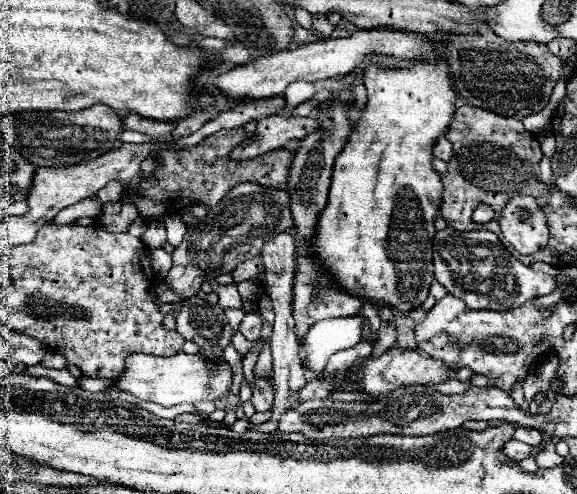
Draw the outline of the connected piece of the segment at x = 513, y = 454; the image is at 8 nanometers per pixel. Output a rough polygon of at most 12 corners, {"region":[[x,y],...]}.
{"region":[[509,439],[501,449],[513,461],[529,457],[533,447]]}

